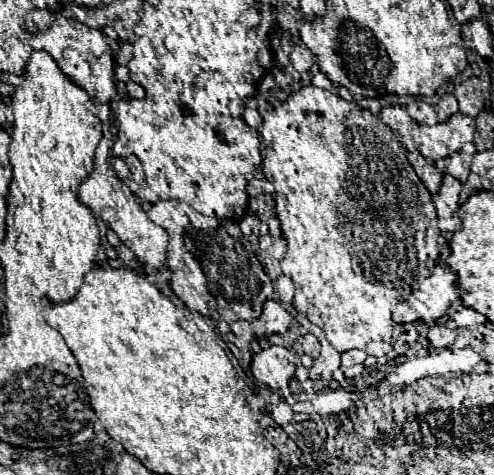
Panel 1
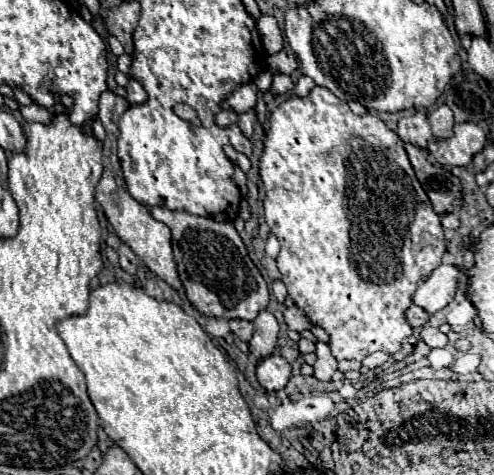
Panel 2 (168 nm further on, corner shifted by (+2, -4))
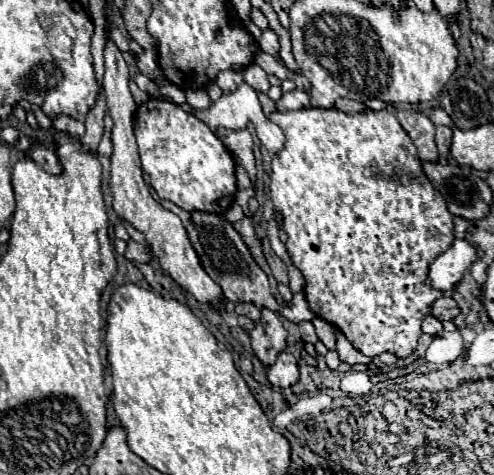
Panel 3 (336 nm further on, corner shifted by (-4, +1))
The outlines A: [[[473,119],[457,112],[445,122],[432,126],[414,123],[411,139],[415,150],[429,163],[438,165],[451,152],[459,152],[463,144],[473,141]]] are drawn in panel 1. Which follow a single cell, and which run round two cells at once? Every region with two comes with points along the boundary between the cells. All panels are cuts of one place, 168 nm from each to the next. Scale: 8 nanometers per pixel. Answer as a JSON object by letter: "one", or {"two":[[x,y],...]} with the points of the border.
{"A":"one"}

